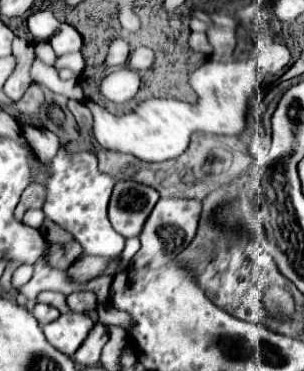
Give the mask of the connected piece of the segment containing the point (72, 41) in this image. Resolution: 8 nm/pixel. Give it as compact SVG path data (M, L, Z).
M64 23L60 27L60 31L48 43L54 45L54 51L58 55L62 55L62 53L68 53L68 51L80 51L82 37L80 37L80 33L74 27L70 27L70 25Z

